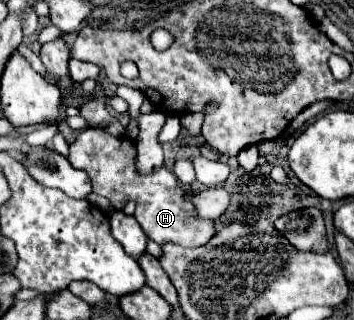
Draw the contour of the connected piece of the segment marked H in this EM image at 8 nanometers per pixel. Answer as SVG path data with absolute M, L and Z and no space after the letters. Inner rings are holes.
M86 127L78 133L76 143L70 145L68 159L74 169L82 169L88 173L92 181L92 191L106 197L116 209L122 209L126 201L134 201L134 219L142 225L144 233L158 245L176 243L194 249L202 247L214 237L214 221L196 217L194 205L190 203L190 191L178 183L178 179L166 165L152 171L150 175L140 175L136 171L136 145L132 139L114 137L108 131Z

